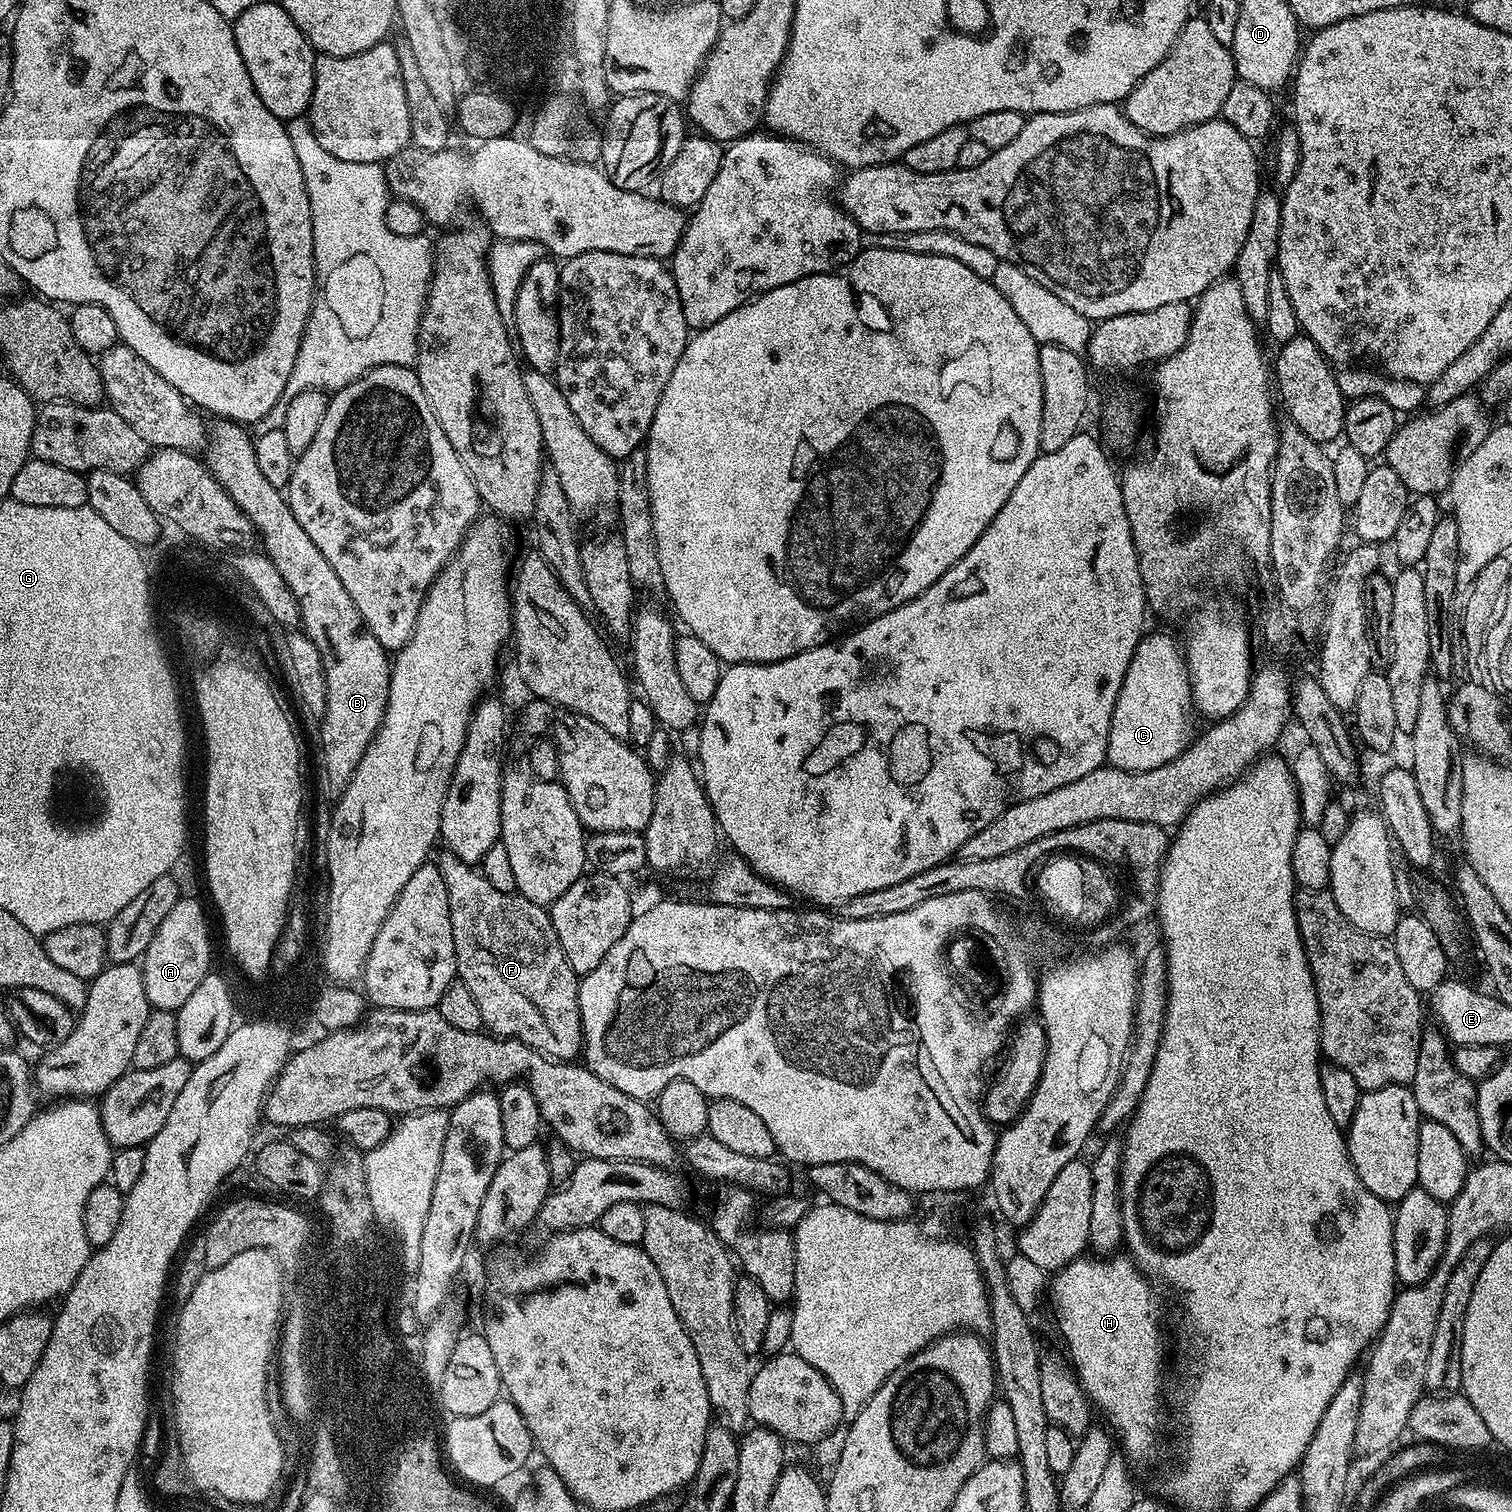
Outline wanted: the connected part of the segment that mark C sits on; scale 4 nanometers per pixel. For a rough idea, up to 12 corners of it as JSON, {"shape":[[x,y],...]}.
{"shape":[[1141,636],[1110,718],[1106,760],[1154,770],[1190,743],[1186,657]]}

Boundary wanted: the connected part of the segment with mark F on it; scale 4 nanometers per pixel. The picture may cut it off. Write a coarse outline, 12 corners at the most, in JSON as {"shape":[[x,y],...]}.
{"shape":[[445,851],[456,974],[484,1028],[584,1046],[549,909]]}

